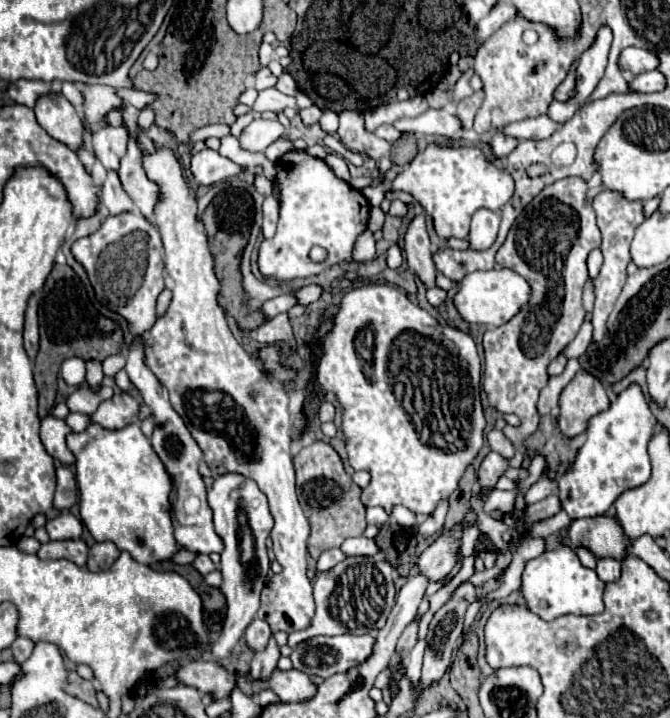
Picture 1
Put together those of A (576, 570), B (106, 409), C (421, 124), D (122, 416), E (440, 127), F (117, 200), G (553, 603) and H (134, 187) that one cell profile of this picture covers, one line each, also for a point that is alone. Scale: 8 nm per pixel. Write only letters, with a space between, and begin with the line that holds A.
A G
B D
C E
F
H

